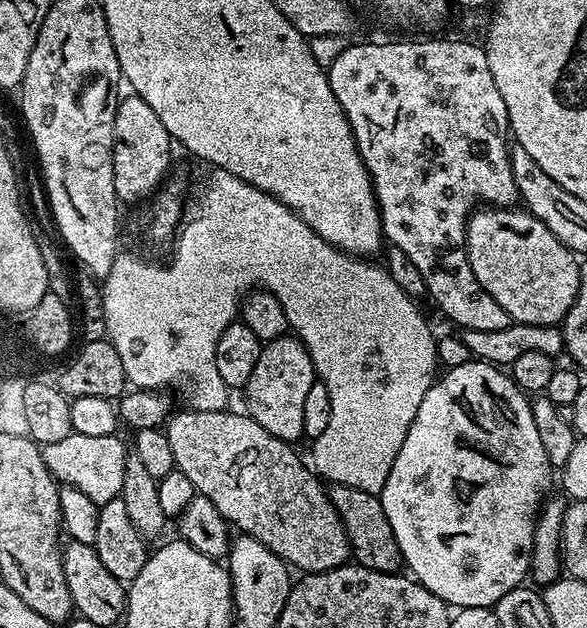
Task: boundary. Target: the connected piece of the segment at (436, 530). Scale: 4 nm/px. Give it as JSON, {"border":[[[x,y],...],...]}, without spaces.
{"border":[[[473,358],[465,362],[465,366],[446,369],[432,384],[425,398],[421,398],[421,406],[417,406],[417,415],[413,417],[413,422],[409,426],[409,434],[405,434],[405,442],[401,442],[401,450],[397,450],[397,458],[393,458],[393,470],[389,470],[389,478],[385,478],[385,486],[382,492],[378,493],[378,497],[385,510],[385,518],[389,518],[389,526],[393,530],[397,546],[403,555],[406,571],[418,580],[421,586],[425,586],[425,590],[437,594],[437,598],[441,598],[455,610],[494,609],[498,600],[505,598],[505,594],[509,594],[509,590],[520,587],[528,579],[535,523],[539,521],[540,508],[548,499],[547,487],[551,484],[551,475],[553,469],[549,458],[545,458],[545,446],[541,442],[541,434],[537,434],[537,422],[533,422],[533,410],[528,393],[517,387],[502,367]]]}

